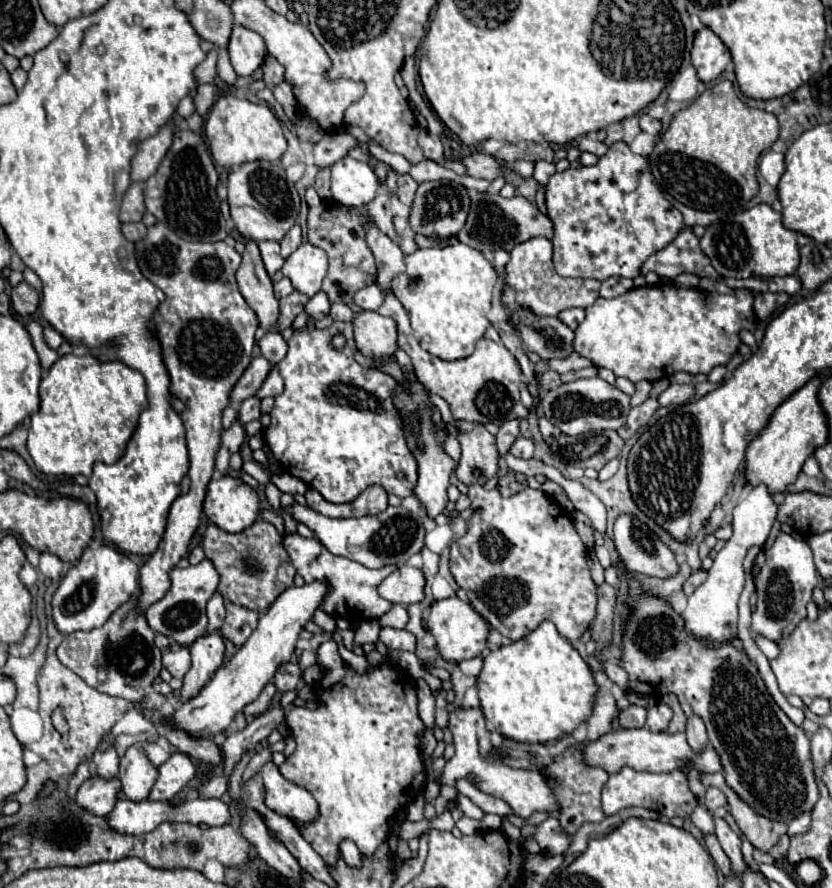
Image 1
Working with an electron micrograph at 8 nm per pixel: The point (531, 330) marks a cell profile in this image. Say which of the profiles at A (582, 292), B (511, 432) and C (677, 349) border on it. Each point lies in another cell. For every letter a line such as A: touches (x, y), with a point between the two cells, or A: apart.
A: touches (533, 311)
B: apart
C: touches (573, 340)

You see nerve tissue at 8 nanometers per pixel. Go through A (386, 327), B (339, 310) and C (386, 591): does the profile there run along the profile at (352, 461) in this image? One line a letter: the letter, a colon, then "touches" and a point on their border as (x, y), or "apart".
A: touches (353, 335)
B: touches (342, 321)
C: apart

